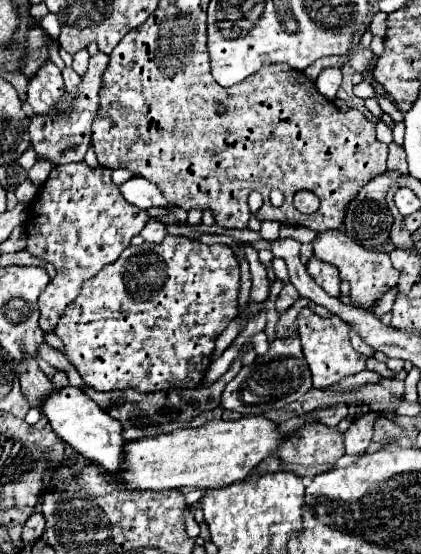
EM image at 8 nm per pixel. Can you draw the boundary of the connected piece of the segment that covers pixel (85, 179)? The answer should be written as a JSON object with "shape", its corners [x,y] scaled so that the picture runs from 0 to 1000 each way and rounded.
{"shape":[[[204,291],[138,298],[124,305],[119,319],[95,338],[86,363],[71,370],[62,395],[62,453],[109,475],[124,475],[138,489],[128,507],[119,507],[90,540],[95,590],[109,601],[128,597],[162,547],[171,547],[190,529],[195,511],[228,500],[247,478],[276,471],[309,442],[309,431],[342,413],[352,395],[356,388],[347,381],[309,370],[285,352],[261,305],[238,298],[214,301]]]}

